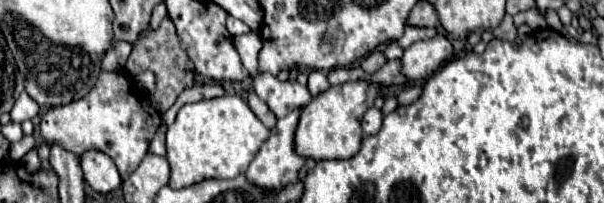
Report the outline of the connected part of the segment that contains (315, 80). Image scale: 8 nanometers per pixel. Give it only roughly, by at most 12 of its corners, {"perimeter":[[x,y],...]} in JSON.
{"perimeter":[[312,71],[308,89],[314,97],[330,89],[326,73]]}

